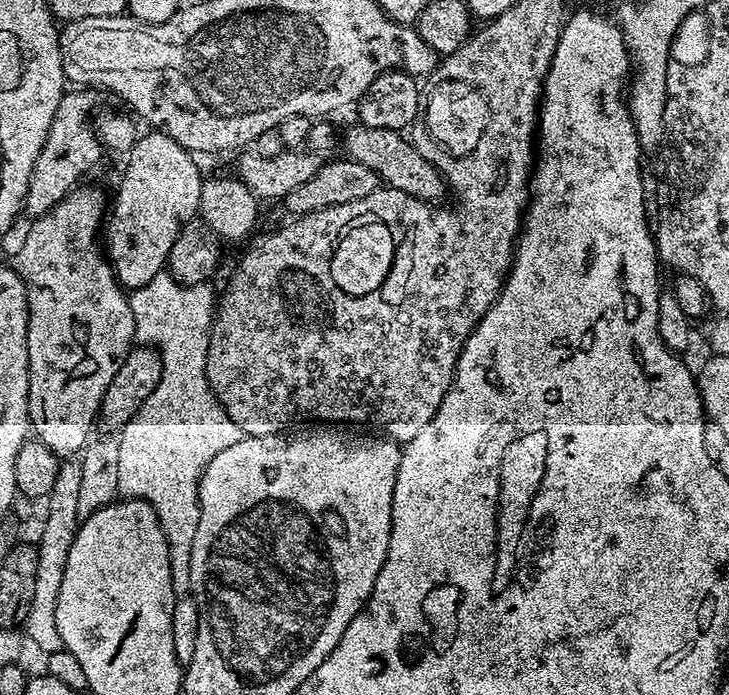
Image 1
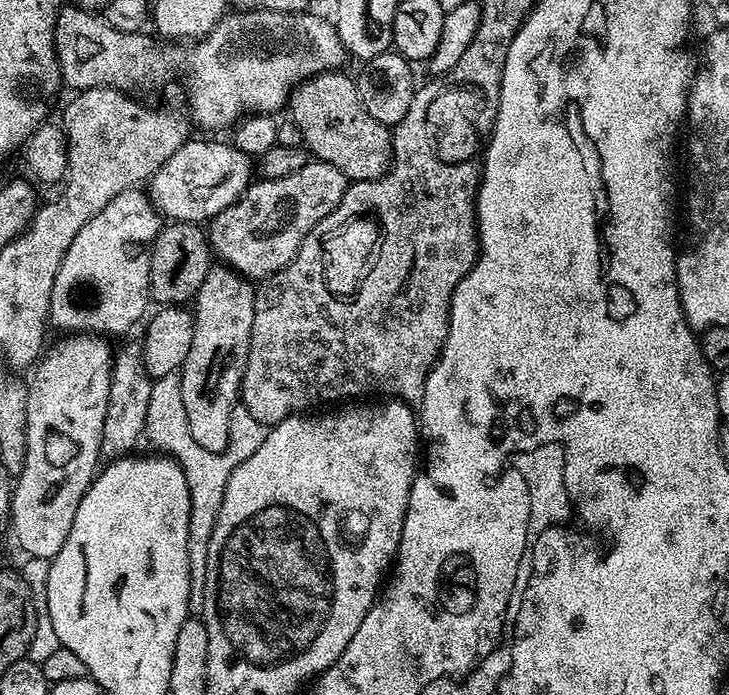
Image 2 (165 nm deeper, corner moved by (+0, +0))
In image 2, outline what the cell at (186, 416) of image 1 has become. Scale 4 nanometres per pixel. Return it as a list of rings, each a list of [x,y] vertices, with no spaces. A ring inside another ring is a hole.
[[[179,375],[159,377],[150,390],[150,406],[146,410],[146,426],[144,436],[153,444],[157,453],[170,456],[182,466],[186,474],[186,482],[190,486],[190,530],[188,531],[188,557],[190,558],[190,602],[188,611],[200,614],[204,611],[204,595],[206,594],[206,554],[210,546],[210,534],[214,534],[214,522],[220,513],[220,503],[226,494],[226,482],[230,474],[242,463],[266,438],[268,428],[250,410],[238,406],[230,418],[230,438],[222,452],[202,450],[198,442],[190,434],[190,426],[186,422],[186,410],[182,406]]]

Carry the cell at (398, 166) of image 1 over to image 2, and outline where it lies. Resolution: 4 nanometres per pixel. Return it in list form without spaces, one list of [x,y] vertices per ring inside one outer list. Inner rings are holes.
[[[344,70],[323,72],[296,85],[286,105],[290,118],[302,130],[303,147],[315,159],[338,170],[349,182],[376,180],[392,167],[392,133],[362,106],[356,81]]]

